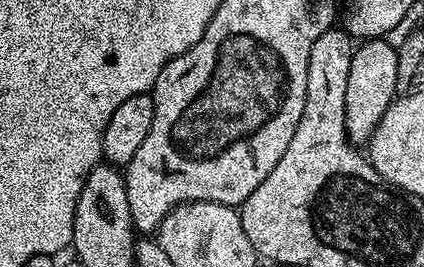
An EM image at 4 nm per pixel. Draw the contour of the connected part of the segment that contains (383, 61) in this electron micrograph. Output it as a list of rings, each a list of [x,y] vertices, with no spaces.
[[[384,37],[370,38],[362,41],[354,49],[351,56],[351,73],[347,76],[346,94],[346,134],[354,144],[365,144],[379,120],[383,120],[383,112],[393,103],[396,88],[397,48],[386,42]]]

